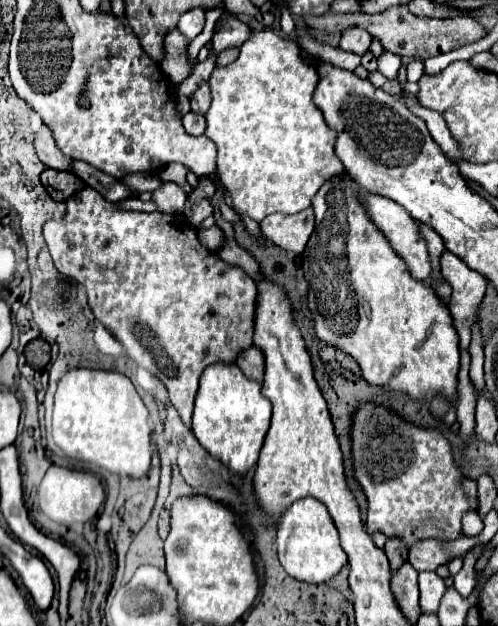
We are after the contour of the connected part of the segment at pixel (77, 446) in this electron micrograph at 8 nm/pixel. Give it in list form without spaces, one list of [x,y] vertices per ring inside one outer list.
[[[72,368],[60,378],[54,400],[52,436],[66,456],[92,462],[114,474],[140,478],[150,468],[150,432],[148,410],[124,374]]]

